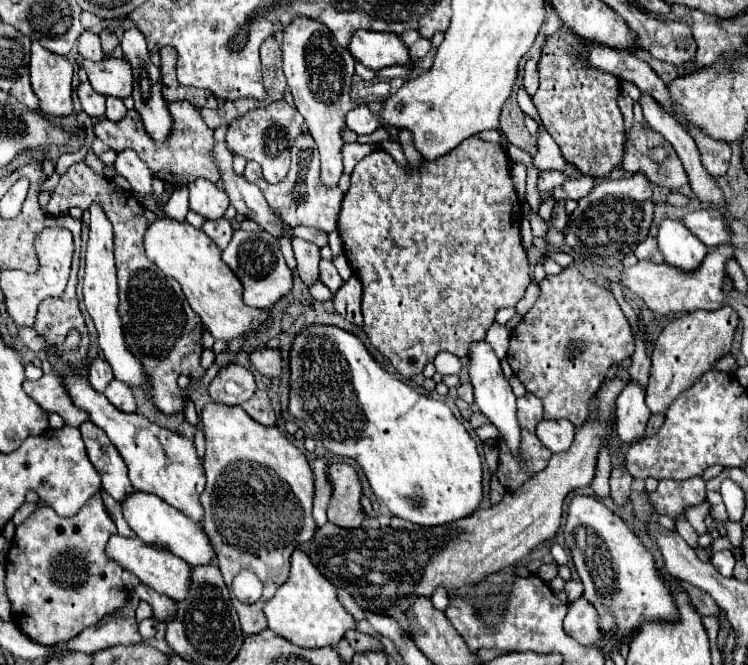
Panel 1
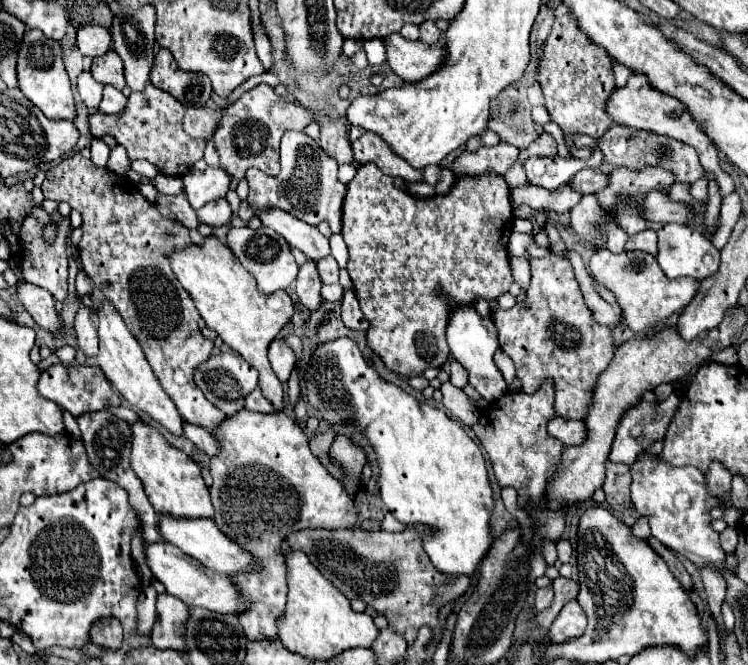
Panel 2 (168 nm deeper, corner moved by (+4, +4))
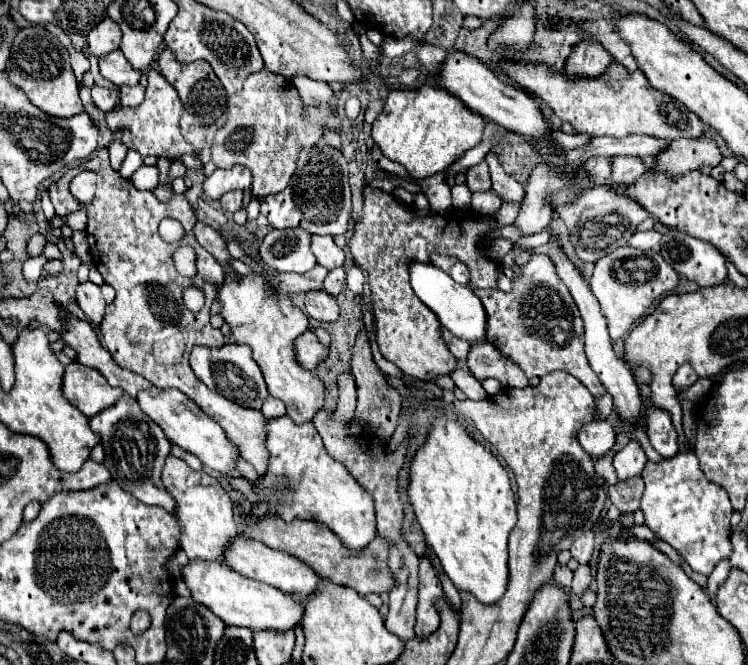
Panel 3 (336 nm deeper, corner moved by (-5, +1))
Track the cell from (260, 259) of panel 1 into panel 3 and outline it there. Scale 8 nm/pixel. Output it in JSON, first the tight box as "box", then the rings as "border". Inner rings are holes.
{"box":[260,229,316,273],"border":[[[272,229],[260,245],[262,263],[282,273],[308,273],[316,265],[310,237],[304,229]]]}

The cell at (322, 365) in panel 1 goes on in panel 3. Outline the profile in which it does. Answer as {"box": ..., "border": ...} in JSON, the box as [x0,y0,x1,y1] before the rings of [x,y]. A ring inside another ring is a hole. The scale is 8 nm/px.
{"box":[408,417,516,603],"border":[[[440,417],[434,421],[426,443],[418,449],[412,461],[408,499],[426,541],[436,551],[442,569],[448,573],[456,589],[476,595],[476,599],[482,603],[494,603],[498,597],[502,597],[508,585],[506,539],[516,523],[516,501],[508,471],[498,463],[498,459],[486,447],[468,437],[462,425]]]}

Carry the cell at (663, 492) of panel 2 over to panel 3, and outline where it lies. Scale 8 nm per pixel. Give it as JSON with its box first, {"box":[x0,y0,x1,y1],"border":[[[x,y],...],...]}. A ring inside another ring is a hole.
{"box":[642,453,732,575],"border":[[[678,453],[672,459],[664,459],[662,463],[646,463],[642,471],[642,479],[646,483],[644,497],[642,497],[642,513],[644,513],[644,523],[666,543],[670,543],[688,563],[694,571],[702,575],[710,575],[714,567],[724,559],[730,557],[732,545],[730,545],[730,515],[732,515],[732,505],[728,499],[728,493],[706,479],[706,475],[698,467],[696,455],[690,453]]]}

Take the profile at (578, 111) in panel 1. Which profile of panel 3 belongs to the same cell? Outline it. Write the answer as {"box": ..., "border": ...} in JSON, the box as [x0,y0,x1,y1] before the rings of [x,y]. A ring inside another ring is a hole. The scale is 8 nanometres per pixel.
{"box":[566,37,612,77],"border":[[[592,37],[582,39],[566,59],[566,69],[572,77],[598,77],[606,71],[612,55]]]}

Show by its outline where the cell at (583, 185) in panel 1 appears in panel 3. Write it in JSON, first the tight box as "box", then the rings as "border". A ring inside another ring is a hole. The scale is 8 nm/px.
{"box":[612,157,644,185],"border":[[[614,157],[612,159],[612,181],[628,185],[644,173],[644,163],[638,157]]]}

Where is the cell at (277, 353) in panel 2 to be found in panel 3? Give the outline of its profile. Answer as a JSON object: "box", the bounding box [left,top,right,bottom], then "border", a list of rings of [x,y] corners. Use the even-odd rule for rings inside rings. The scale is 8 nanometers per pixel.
{"box":[296,345,330,369],"border":[[[296,345],[296,357],[306,369],[316,369],[328,359],[330,349],[326,345]]]}

